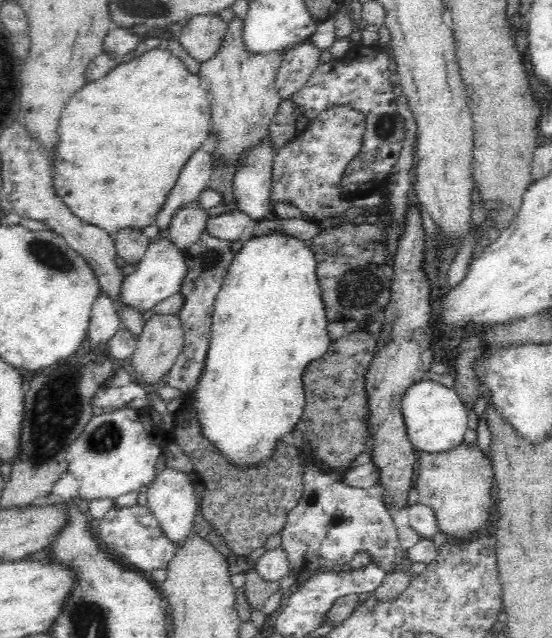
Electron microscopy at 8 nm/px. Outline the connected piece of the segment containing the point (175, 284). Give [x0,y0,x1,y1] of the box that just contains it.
[122,224,188,312]

